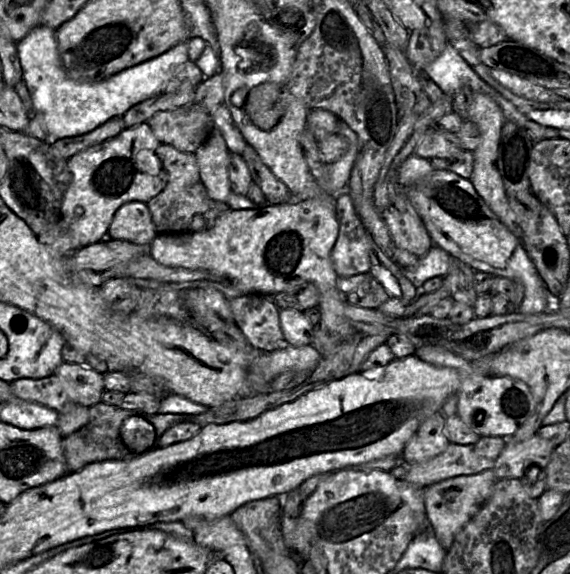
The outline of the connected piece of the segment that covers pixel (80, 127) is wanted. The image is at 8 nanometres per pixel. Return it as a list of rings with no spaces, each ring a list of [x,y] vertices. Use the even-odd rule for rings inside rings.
[[[36,26],[19,42],[17,52],[36,113],[44,117],[46,142],[85,134],[109,119],[120,117],[132,106],[164,92],[176,68],[189,60],[188,41],[173,46],[163,54],[124,69],[111,77],[90,83],[80,83],[67,77],[57,49],[56,30]]]

